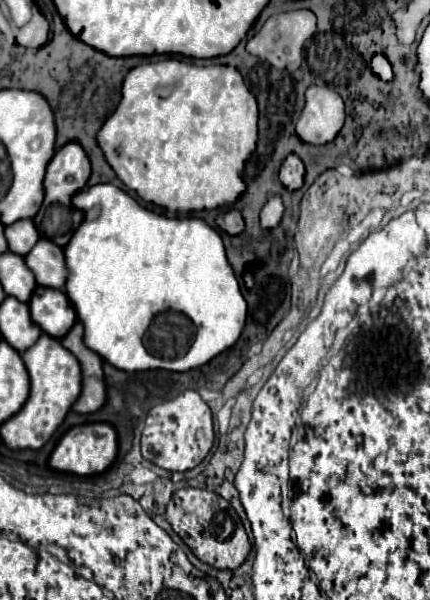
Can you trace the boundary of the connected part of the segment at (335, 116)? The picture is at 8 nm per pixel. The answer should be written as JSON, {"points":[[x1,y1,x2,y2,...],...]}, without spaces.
{"points":[[311,86,305,96,307,102,297,122,299,138,307,144,331,142,345,120,343,100,327,86]]}

